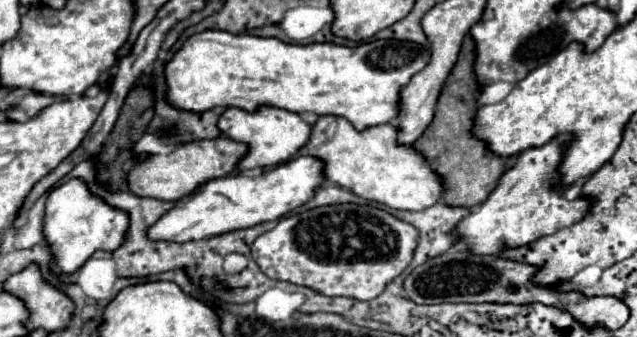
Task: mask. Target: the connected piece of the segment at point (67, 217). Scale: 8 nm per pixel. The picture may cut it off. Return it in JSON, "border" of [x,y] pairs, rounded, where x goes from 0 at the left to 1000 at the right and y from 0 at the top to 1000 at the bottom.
{"border":[[[107,534],[75,576],[66,688],[85,789],[97,813],[119,807],[151,742],[182,742],[182,730],[195,718],[195,682],[201,682],[201,635],[192,623],[176,623],[154,582],[138,570],[138,552],[129,534]]]}

